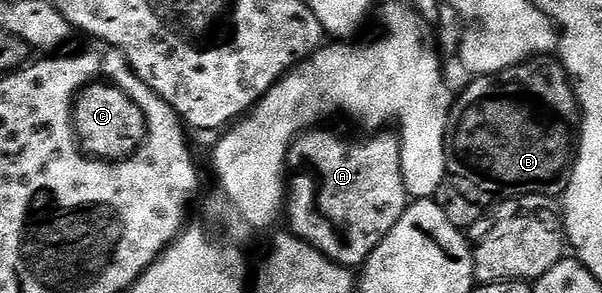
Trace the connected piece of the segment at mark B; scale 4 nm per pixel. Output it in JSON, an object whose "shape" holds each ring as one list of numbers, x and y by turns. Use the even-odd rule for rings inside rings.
{"shape":[[533,57,528,60,527,63,520,63,516,67,510,67,505,71,499,71,496,75,481,75,479,77,473,78,471,80,472,84,465,89,464,92,459,92,458,98,452,104,452,110,448,116,448,129,450,132,450,167,455,175,462,177,462,185,467,185,467,187,480,187,482,190,487,192,489,196,500,195,499,197,515,197,521,193,539,193,542,195,547,195,549,197,556,197,563,192,564,188,567,187,570,177,572,176,572,164,574,162,574,144,578,139,578,104,576,101,576,92,572,89,572,84,569,80,567,71,564,70,563,66,555,58,552,57]]}

